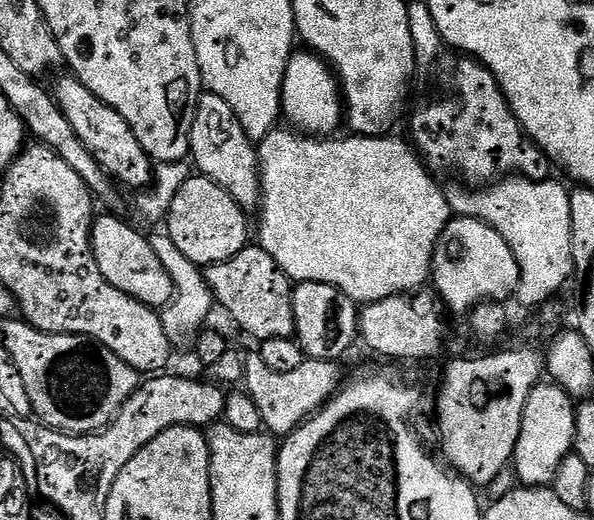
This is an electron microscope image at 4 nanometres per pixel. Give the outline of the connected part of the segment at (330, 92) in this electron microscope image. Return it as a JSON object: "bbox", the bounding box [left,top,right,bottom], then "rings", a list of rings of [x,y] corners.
{"bbox":[282,50,344,138],"rings":[[[298,50],[291,55],[282,83],[282,116],[290,119],[299,133],[330,138],[344,124],[344,97],[335,70],[317,52]]]}

